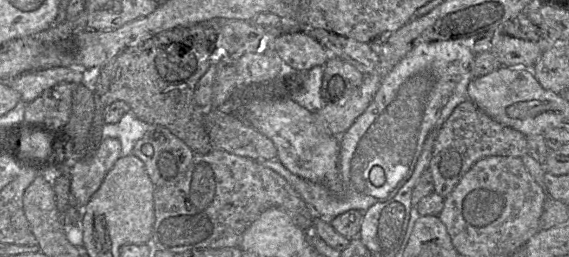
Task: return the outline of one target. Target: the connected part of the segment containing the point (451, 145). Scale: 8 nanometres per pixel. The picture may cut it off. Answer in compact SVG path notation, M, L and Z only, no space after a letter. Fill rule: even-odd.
M470 99L460 103L436 131L428 169L432 173L434 192L445 198L470 168L489 156L522 157L528 154L528 143L521 132L498 123Z

